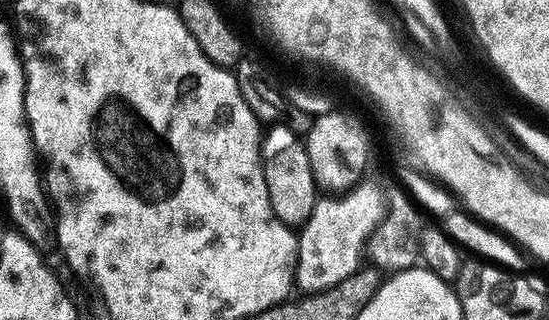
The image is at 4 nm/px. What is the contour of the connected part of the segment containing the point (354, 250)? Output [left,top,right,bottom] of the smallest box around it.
[297,182,387,292]

